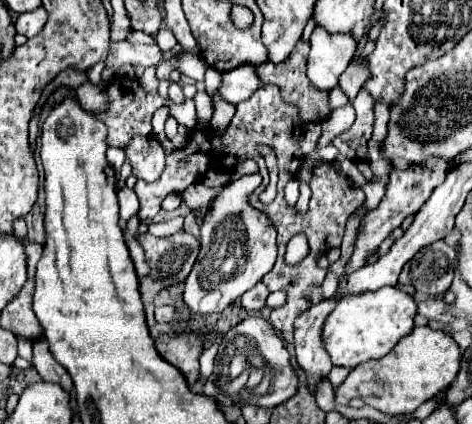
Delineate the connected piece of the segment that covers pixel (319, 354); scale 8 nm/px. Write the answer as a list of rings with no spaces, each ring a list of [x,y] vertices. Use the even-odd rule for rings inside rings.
[[[337,293],[331,299],[323,299],[317,305],[311,305],[301,317],[295,321],[295,353],[299,365],[305,369],[309,379],[309,389],[315,389],[315,383],[329,375],[333,363],[329,361],[329,353],[325,353],[325,343],[321,341],[321,325],[325,317],[333,311],[341,297]]]

